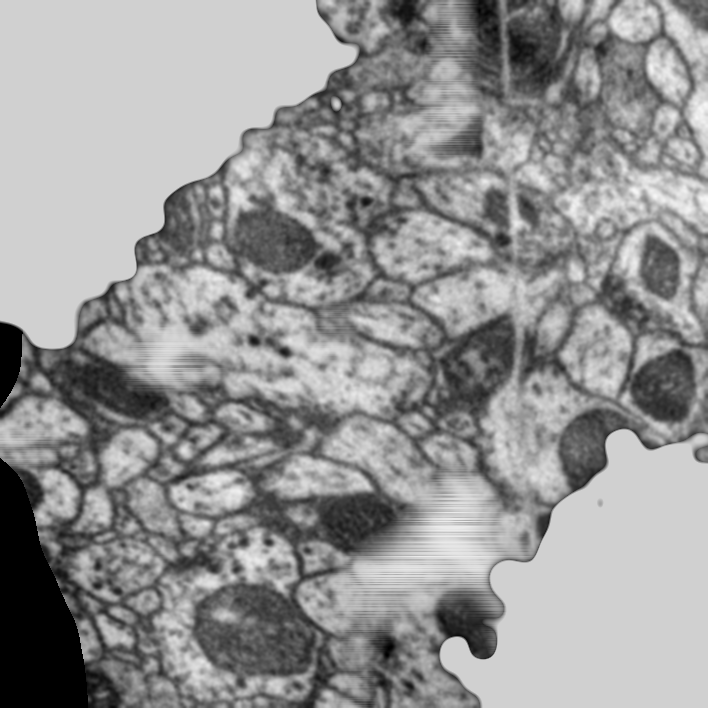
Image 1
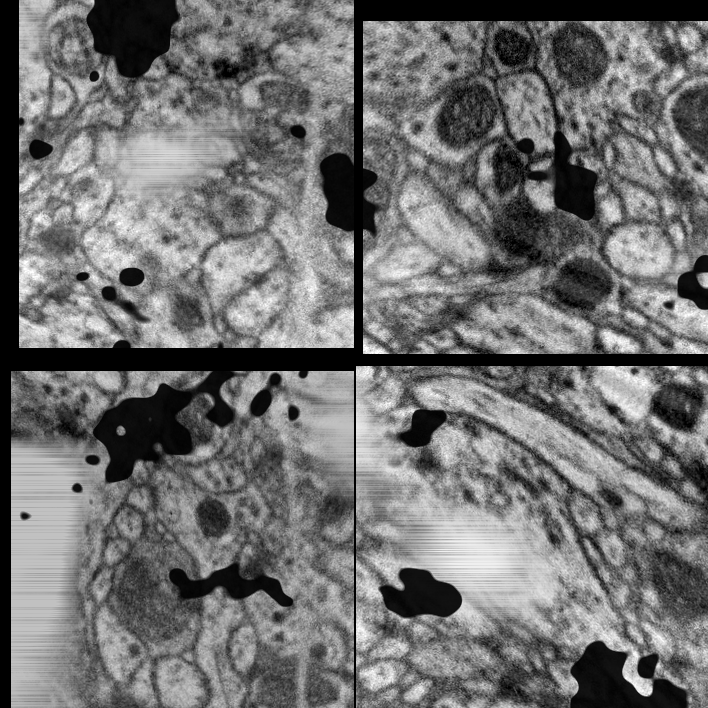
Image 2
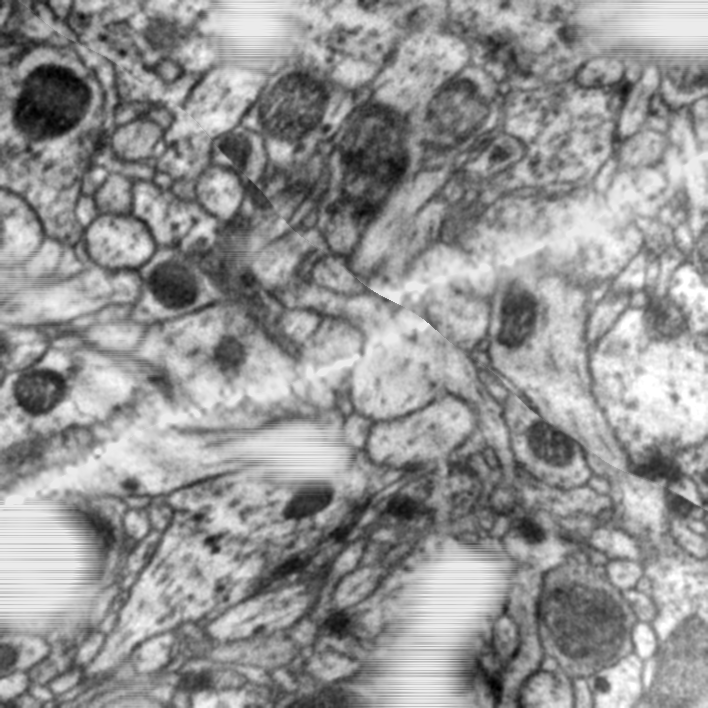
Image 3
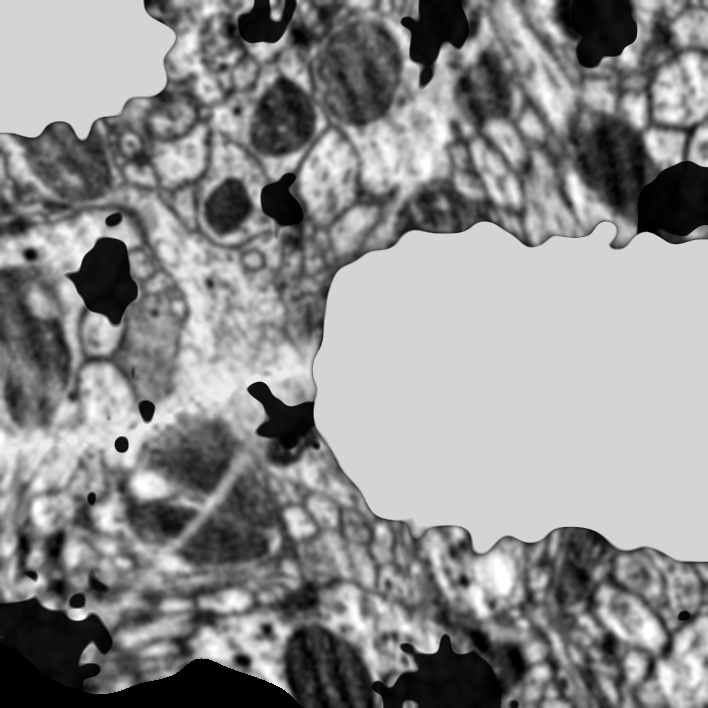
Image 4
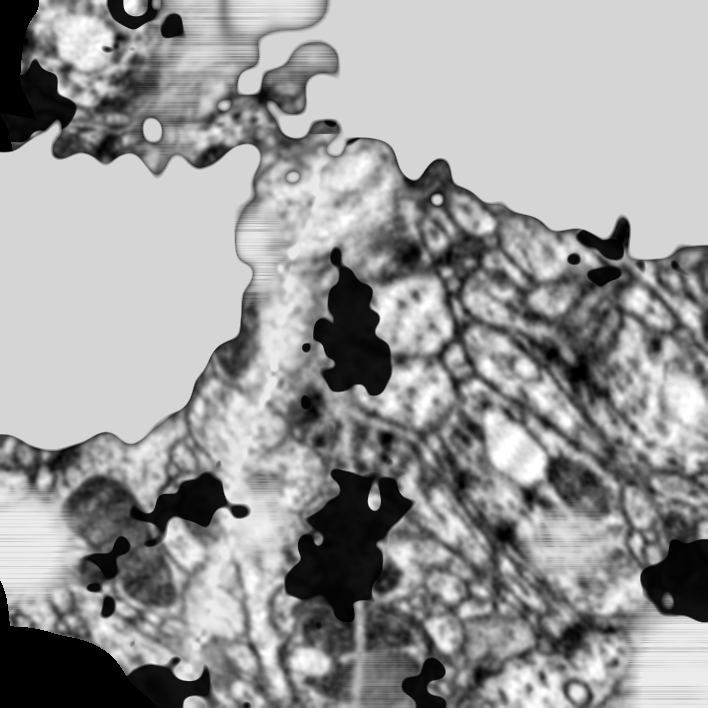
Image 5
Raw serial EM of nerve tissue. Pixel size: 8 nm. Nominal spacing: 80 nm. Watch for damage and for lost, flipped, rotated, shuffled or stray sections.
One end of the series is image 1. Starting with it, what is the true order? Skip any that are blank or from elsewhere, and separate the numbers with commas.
1, 4, 5, 2, 3

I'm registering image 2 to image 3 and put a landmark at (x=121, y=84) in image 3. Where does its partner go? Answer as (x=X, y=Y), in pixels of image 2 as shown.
(x=643, y=96)

